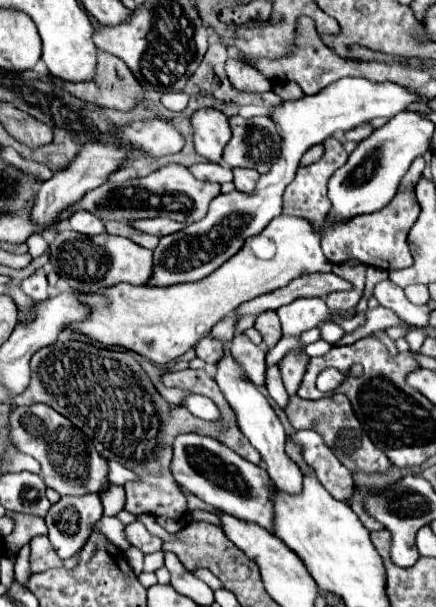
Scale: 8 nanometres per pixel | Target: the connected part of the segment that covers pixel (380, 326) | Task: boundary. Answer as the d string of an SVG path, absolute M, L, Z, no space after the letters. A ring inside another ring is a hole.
M375 307L365 313L365 323L361 327L357 327L353 333L345 333L335 345L351 345L363 337L373 335L375 331L385 331L387 327L393 327L393 325L405 326L409 331L417 329L404 324L393 311L389 311L385 307Z

